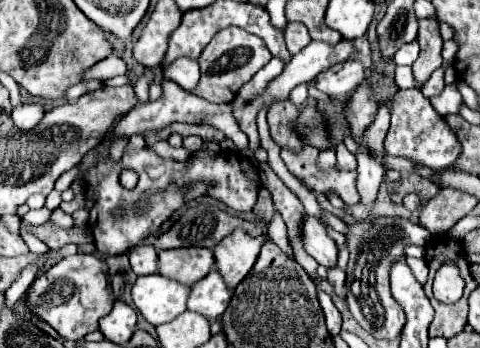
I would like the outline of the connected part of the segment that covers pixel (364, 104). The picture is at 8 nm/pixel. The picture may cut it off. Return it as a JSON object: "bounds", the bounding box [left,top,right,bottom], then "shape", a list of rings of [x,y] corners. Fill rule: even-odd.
{"bounds":[348,83,376,141],"shape":[[[366,83],[360,85],[356,91],[352,91],[352,99],[348,103],[348,117],[350,117],[350,125],[352,125],[352,137],[354,137],[354,141],[360,141],[362,131],[376,117],[376,101],[372,99]]]}

